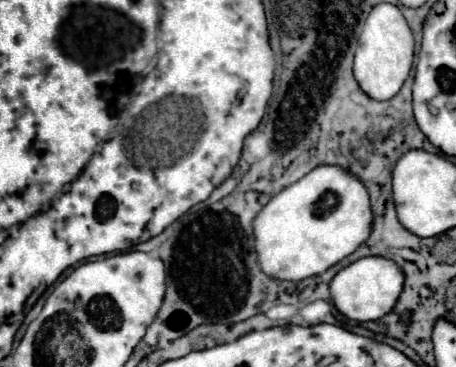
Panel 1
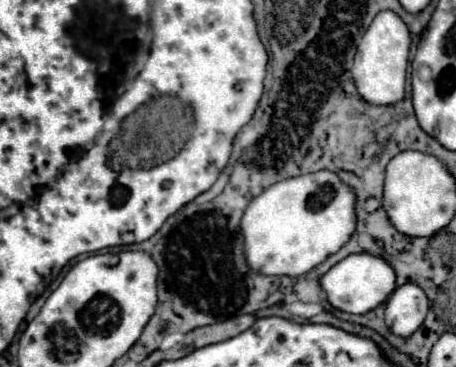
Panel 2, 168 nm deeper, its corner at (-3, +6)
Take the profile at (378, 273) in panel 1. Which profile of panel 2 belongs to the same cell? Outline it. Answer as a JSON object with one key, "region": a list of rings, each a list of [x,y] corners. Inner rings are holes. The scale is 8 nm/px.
{"region":[[[367,252],[351,254],[343,258],[343,262],[335,264],[321,278],[321,286],[333,308],[339,308],[349,314],[365,314],[381,306],[395,290],[395,270],[391,270],[391,266],[383,262],[383,258],[375,258],[373,254],[367,254]]]}

